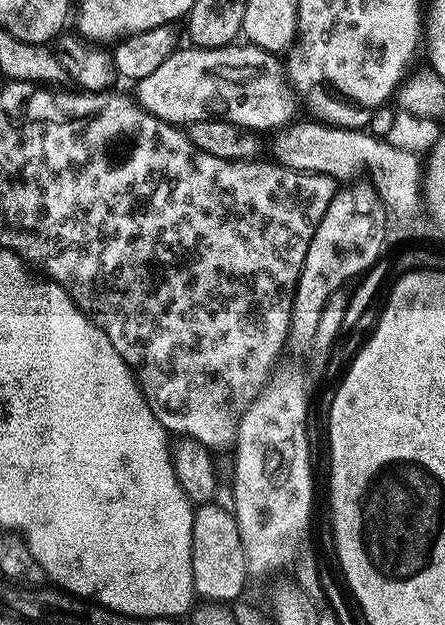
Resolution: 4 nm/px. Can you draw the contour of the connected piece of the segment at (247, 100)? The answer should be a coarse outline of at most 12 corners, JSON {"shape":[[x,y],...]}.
{"shape":[[250,43],[178,48],[135,83],[167,124],[292,119],[284,66]]}

